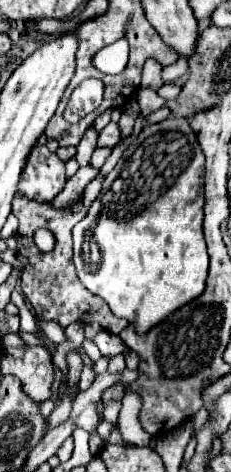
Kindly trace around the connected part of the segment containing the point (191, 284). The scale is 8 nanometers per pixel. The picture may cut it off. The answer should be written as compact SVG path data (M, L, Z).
M171 116L171 128L179 128L179 132L187 136L191 152L195 152L195 156L191 156L191 164L187 164L187 172L183 172L183 176L179 176L179 180L175 180L175 184L171 184L171 188L167 188L167 192L163 192L163 196L159 196L155 204L147 204L147 208L139 216L135 216L135 220L107 220L107 216L99 216L99 198L97 198L89 214L73 228L73 242L75 242L73 264L79 280L93 294L101 296L115 316L135 324L137 332L149 332L169 314L173 314L179 306L197 298L203 292L207 280L209 256L203 233L205 156L189 120L179 118L179 124L175 124L175 118Z

